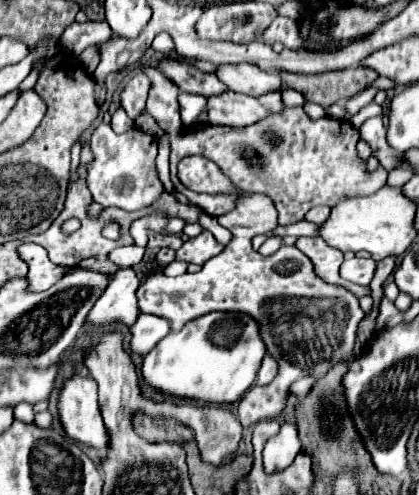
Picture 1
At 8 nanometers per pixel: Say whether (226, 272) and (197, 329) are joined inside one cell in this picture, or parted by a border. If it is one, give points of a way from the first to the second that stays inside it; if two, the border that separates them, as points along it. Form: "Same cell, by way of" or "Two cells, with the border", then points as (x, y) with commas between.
Two cells, with the border (171, 331), (181, 330), (189, 321), (196, 320), (197, 317), (203, 316), (204, 314), (209, 314), (210, 312), (245, 312), (249, 315)

